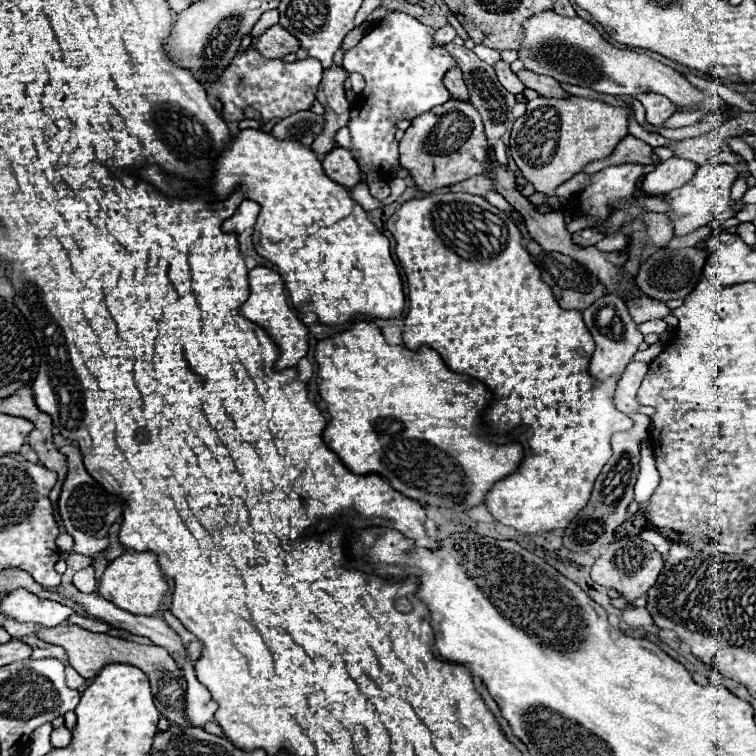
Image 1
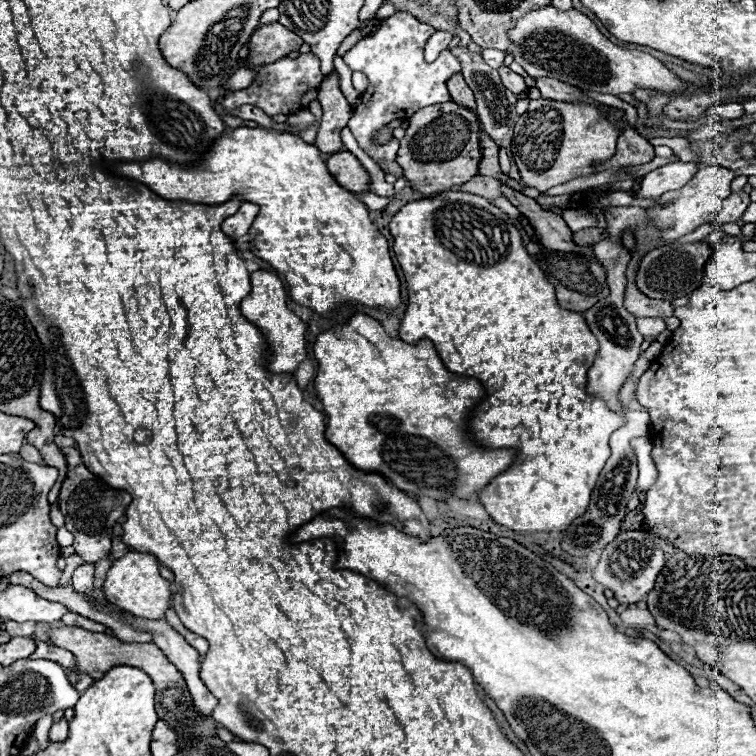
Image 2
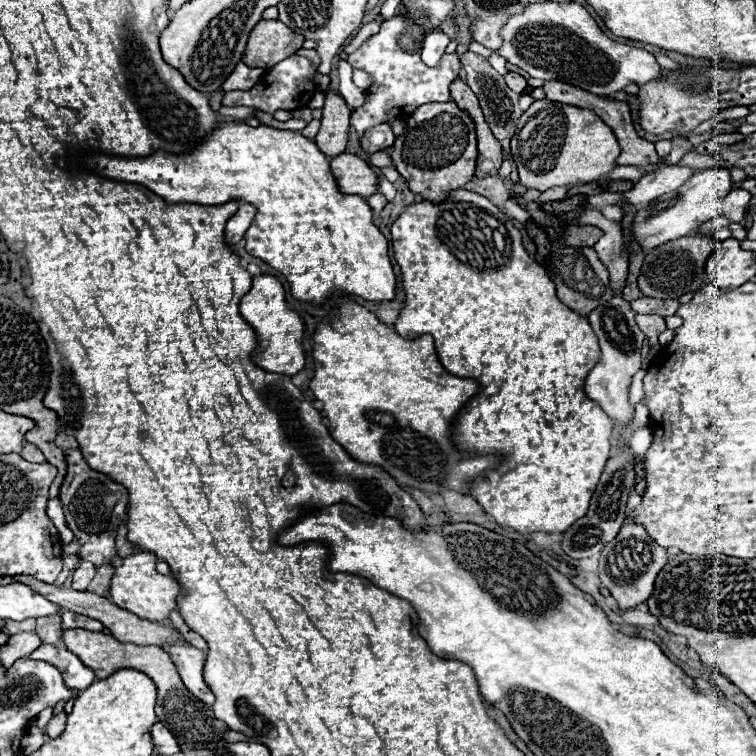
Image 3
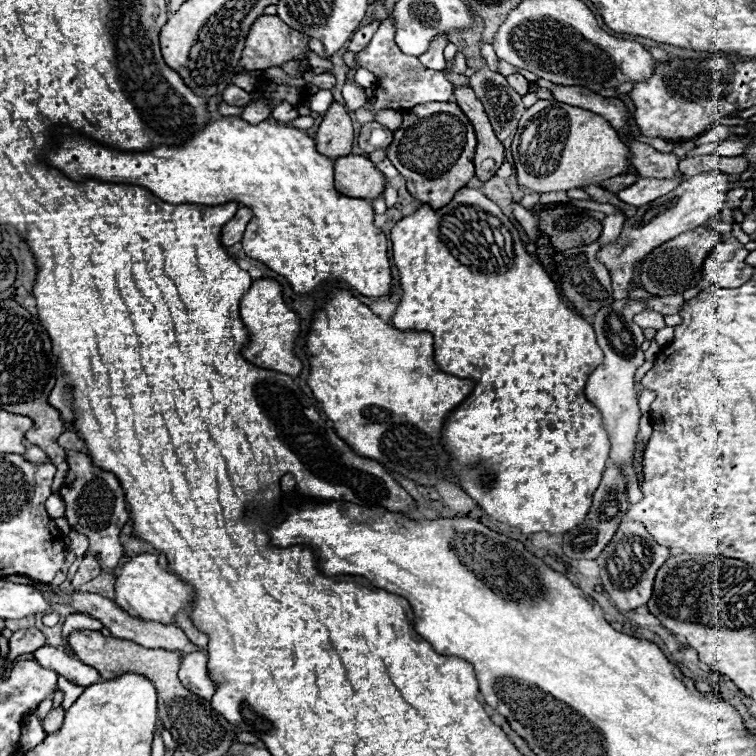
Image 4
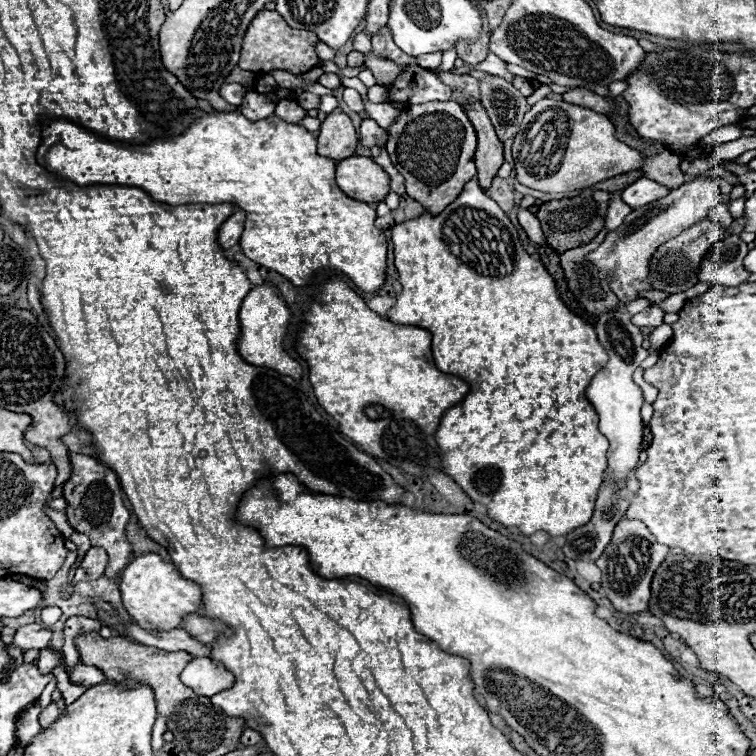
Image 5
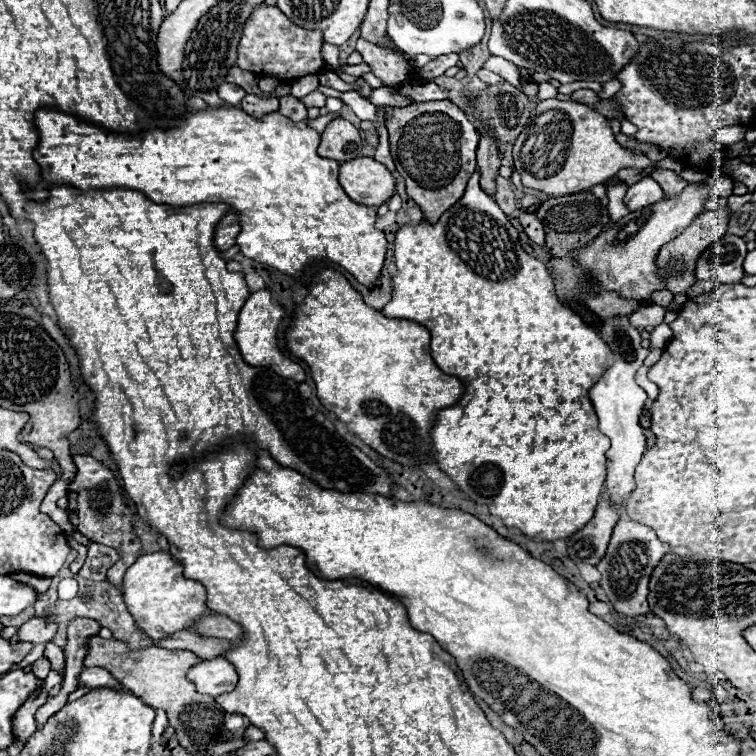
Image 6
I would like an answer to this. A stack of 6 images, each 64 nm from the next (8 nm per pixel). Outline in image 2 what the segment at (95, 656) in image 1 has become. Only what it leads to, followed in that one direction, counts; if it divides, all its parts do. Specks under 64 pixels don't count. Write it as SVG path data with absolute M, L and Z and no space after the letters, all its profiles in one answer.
M78 626L54 628L54 630L50 630L50 636L56 646L70 650L78 660L78 668L82 672L90 674L94 680L100 680L108 670L112 670L114 666L120 666L120 664L128 664L128 666L144 670L152 678L156 692L160 694L160 704L156 704L156 712L158 712L160 720L164 720L174 732L178 732L184 738L216 736L218 722L212 716L204 718L202 714L196 714L196 708L192 706L192 696L188 694L182 674L176 670L176 666L164 656L164 652L156 644L126 644L114 636L108 636L102 632L88 632Z

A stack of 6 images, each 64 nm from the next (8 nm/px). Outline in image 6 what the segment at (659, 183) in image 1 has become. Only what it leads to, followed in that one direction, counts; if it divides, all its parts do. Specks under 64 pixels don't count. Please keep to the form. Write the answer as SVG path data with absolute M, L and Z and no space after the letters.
M644 178L628 188L624 196L624 204L632 212L644 206L652 206L652 202L660 202L660 198L664 198L664 190L660 188L660 184L652 178Z

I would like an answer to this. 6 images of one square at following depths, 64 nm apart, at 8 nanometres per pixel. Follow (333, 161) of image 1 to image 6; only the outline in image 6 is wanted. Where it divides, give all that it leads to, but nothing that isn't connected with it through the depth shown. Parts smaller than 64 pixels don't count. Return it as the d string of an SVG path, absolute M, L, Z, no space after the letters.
M354 158L340 166L340 184L346 194L364 206L382 206L394 196L396 180L390 170L372 158Z

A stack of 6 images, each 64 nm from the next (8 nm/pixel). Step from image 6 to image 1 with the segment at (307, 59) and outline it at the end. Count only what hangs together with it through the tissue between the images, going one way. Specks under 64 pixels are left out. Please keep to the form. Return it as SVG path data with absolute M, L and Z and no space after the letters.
M280 24L264 30L258 38L252 38L252 48L256 48L264 58L284 58L300 48L300 40L292 38Z

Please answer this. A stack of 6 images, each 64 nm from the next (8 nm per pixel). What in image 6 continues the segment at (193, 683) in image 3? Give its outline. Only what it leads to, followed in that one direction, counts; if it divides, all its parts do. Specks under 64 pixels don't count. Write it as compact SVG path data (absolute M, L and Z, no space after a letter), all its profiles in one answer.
M222 656L214 660L202 660L200 664L192 666L188 670L188 678L194 682L200 694L210 694L214 698L232 692L238 682L238 674L234 666Z

